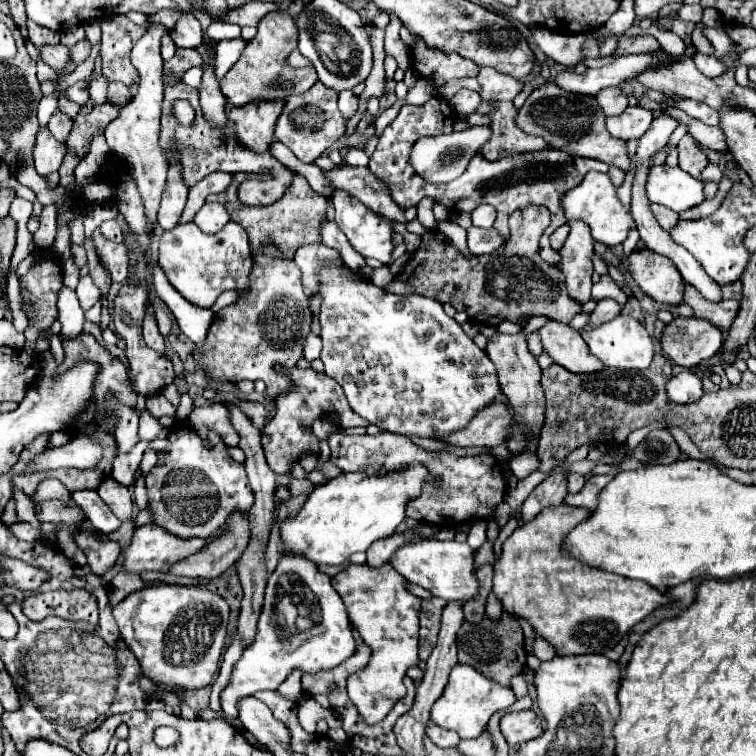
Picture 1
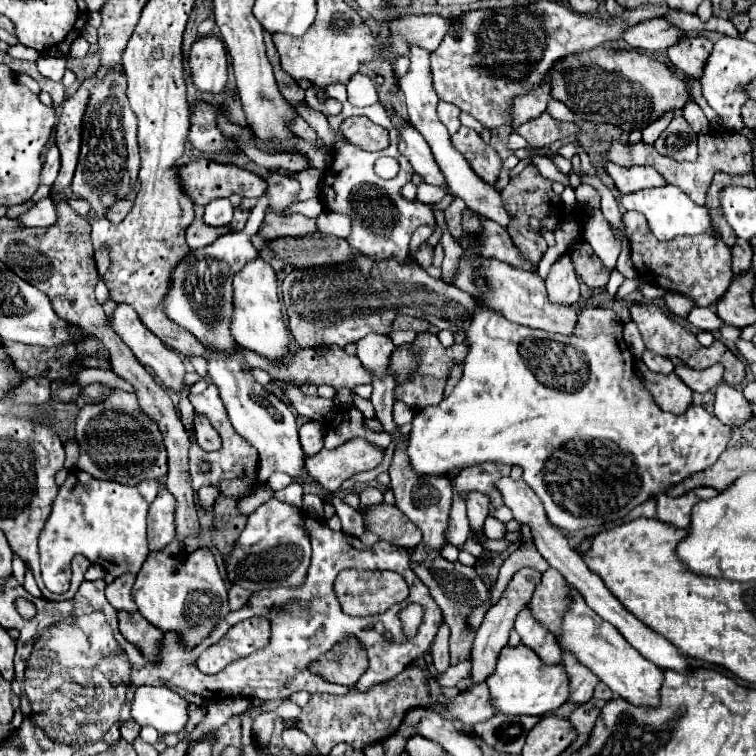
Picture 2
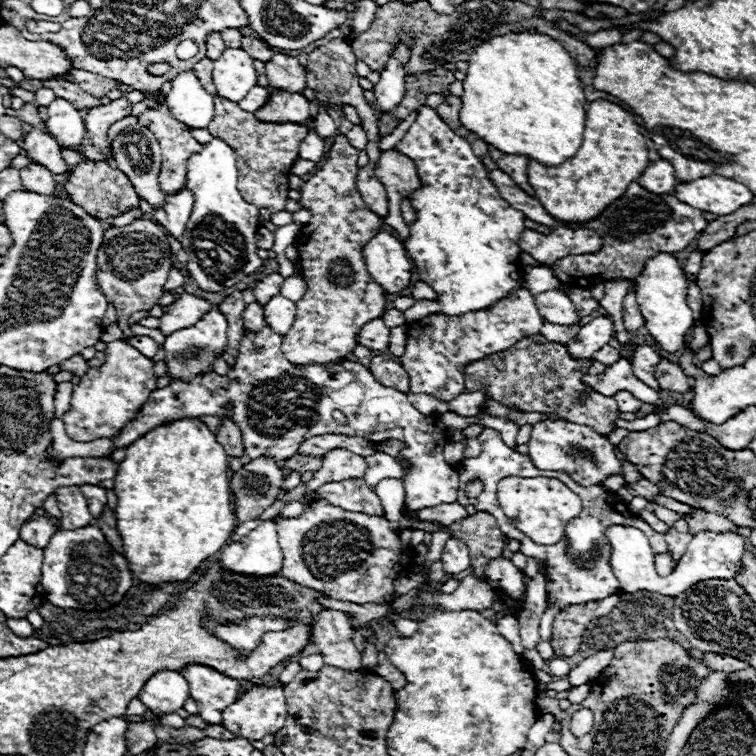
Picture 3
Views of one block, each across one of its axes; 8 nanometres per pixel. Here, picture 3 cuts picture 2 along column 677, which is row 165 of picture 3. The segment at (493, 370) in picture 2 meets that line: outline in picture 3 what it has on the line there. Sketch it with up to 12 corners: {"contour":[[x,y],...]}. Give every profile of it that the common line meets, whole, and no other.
{"contour":[[422,106],[404,248],[466,314],[520,288],[524,214]]}

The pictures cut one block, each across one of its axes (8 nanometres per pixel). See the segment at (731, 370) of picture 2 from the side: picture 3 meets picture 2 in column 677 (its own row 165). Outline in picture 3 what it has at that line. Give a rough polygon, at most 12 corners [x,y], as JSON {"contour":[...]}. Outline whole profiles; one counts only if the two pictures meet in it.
{"contour":[[334,136],[300,188],[306,294],[282,352],[342,360],[382,318],[362,250],[380,230],[356,188],[358,150]]}

